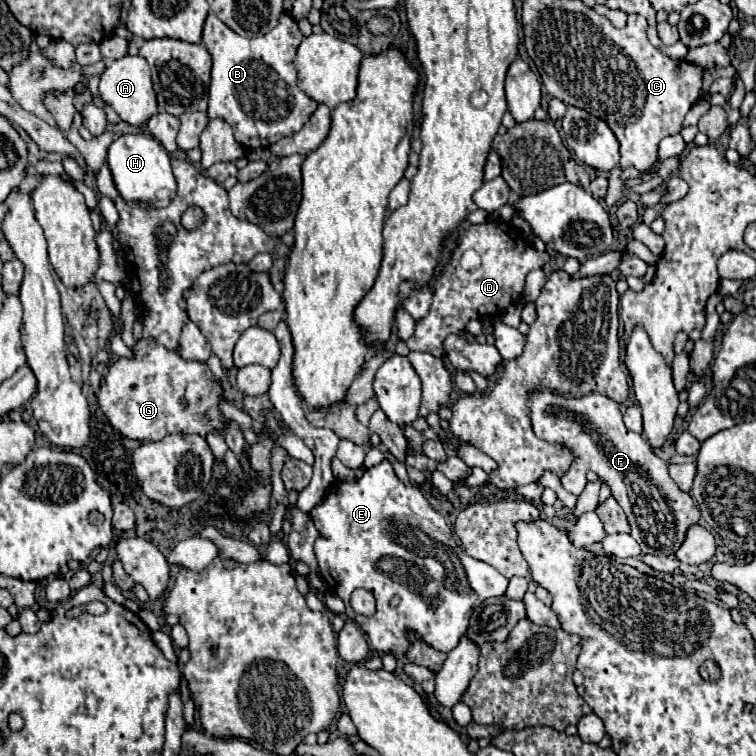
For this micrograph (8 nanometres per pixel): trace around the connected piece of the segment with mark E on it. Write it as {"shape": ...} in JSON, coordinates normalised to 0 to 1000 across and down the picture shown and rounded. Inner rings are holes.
{"shape":[[[513,608],[484,622],[484,627],[471,638],[439,640],[431,659],[410,677],[410,685],[423,704],[423,712],[415,717],[415,730],[426,765],[431,767],[434,778],[455,794],[458,815],[479,828],[489,844],[489,852],[500,862],[537,865],[545,854],[540,833],[550,836],[566,854],[595,862],[614,841],[624,807],[643,791],[667,788],[672,778],[672,767],[656,751],[611,730],[611,725],[598,712],[598,701],[593,698],[590,688],[569,669],[556,643],[534,640],[521,627]],[[471,778],[484,778],[495,786],[495,815],[476,815],[466,807],[463,786]]]}

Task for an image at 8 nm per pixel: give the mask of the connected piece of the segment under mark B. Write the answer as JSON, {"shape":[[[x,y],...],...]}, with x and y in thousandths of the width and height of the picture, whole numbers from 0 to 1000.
{"shape":[[[283,16],[275,19],[275,24],[270,29],[270,45],[267,45],[267,56],[270,56],[272,66],[280,71],[280,108],[278,108],[278,130],[275,130],[275,153],[296,156],[310,172],[312,188],[317,188],[325,198],[354,196],[354,193],[365,190],[370,183],[386,180],[407,161],[407,156],[421,143],[421,138],[394,116],[392,90],[384,87],[389,82],[392,66],[399,53],[402,53],[402,48],[394,40],[392,26],[378,16],[370,19],[368,34],[344,50],[320,50],[312,42],[307,42],[294,26],[288,26]]]}

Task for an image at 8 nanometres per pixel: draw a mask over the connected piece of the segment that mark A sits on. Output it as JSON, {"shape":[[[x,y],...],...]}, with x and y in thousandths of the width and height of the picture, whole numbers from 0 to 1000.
{"shape":[[[164,74],[143,85],[138,98],[132,101],[132,127],[138,130],[140,138],[146,138],[153,146],[159,159],[175,167],[193,164],[209,148],[206,124],[198,106],[198,90],[188,74]]]}

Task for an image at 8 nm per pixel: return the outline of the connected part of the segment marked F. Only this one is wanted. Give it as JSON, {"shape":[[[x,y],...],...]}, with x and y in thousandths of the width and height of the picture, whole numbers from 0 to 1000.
{"shape":[[[720,516],[701,521],[701,542],[712,579],[743,585],[765,603],[749,630],[742,631],[743,643],[750,649],[766,656],[776,640],[776,624],[788,624],[828,677],[836,709],[847,720],[849,733],[884,735],[902,722],[910,696],[926,690],[926,675],[918,669],[913,653],[902,651],[889,638],[884,614],[862,598],[849,574],[833,571],[825,563],[820,534],[796,521],[746,529],[738,521]]]}

